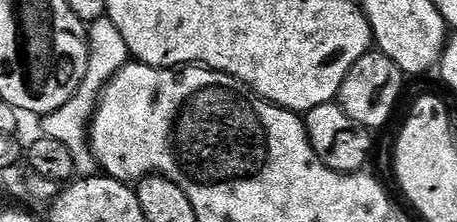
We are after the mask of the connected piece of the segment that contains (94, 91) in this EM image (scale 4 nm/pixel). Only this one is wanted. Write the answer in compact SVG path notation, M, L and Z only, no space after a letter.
M106 17L94 19L87 27L87 72L82 85L64 107L54 111L52 115L42 116L42 134L53 141L61 141L61 145L65 145L65 149L69 149L73 153L75 169L80 176L90 177L97 171L97 164L91 155L89 146L89 133L86 129L89 116L94 112L95 105L108 80L120 68L126 66L128 61L129 52L125 45L125 37L121 37L121 29L117 29L117 25L113 25L113 21Z

